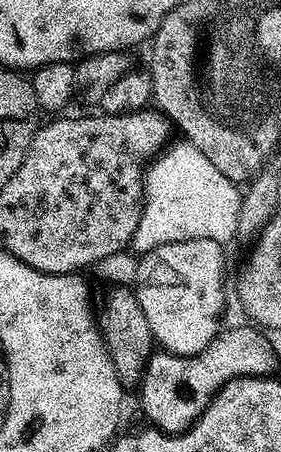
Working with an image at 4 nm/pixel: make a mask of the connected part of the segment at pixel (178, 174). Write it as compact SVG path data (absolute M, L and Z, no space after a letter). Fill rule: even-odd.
M189 143L181 144L174 146L171 144L165 151L159 152L145 170L142 214L132 242L133 248L135 250L138 248L139 254L150 253L161 245L177 241L212 239L219 243L227 243L226 241L235 240L240 203L242 202L239 186L235 182L224 179L224 175L220 175L220 171L216 171L216 167L212 167L212 162L204 159L204 155L200 155L200 151L196 151L196 147L192 147Z

